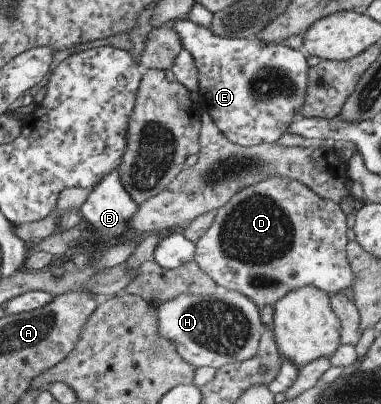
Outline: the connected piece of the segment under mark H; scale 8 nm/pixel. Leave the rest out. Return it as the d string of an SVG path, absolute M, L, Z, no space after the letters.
M219 288L215 294L207 296L178 294L155 308L159 336L175 342L181 358L195 368L220 369L253 358L266 329L255 302L236 290Z

